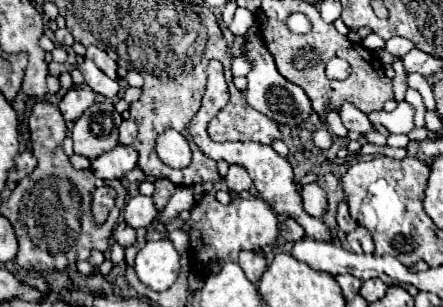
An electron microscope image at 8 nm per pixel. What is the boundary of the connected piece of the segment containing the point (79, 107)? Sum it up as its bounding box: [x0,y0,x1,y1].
[58,87,94,123]

